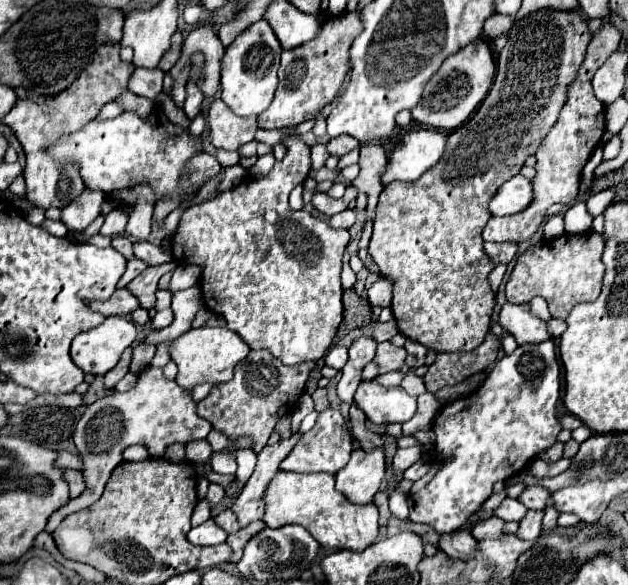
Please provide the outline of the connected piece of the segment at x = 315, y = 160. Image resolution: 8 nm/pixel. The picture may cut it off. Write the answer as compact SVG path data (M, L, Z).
M322 143L314 145L314 147L312 147L312 167L314 167L314 169L320 169L320 167L324 167L326 159L328 159L326 145L322 145Z

